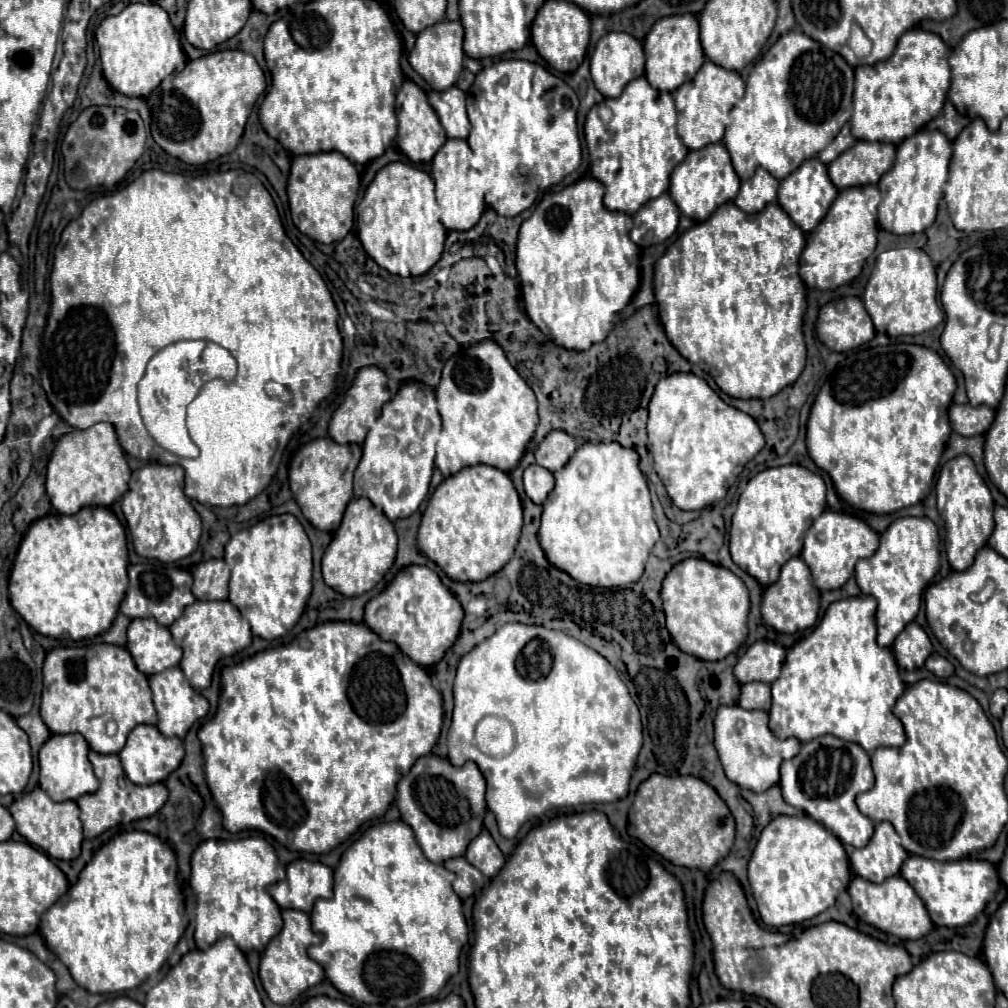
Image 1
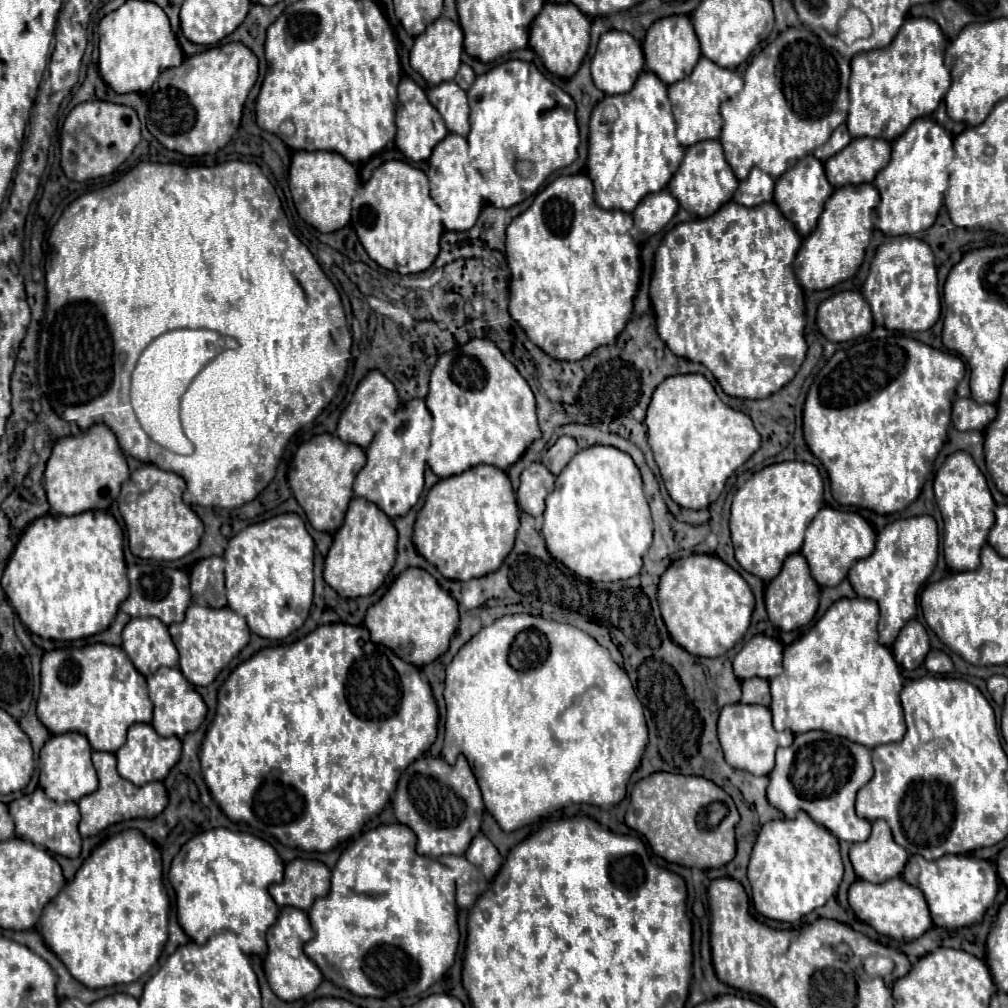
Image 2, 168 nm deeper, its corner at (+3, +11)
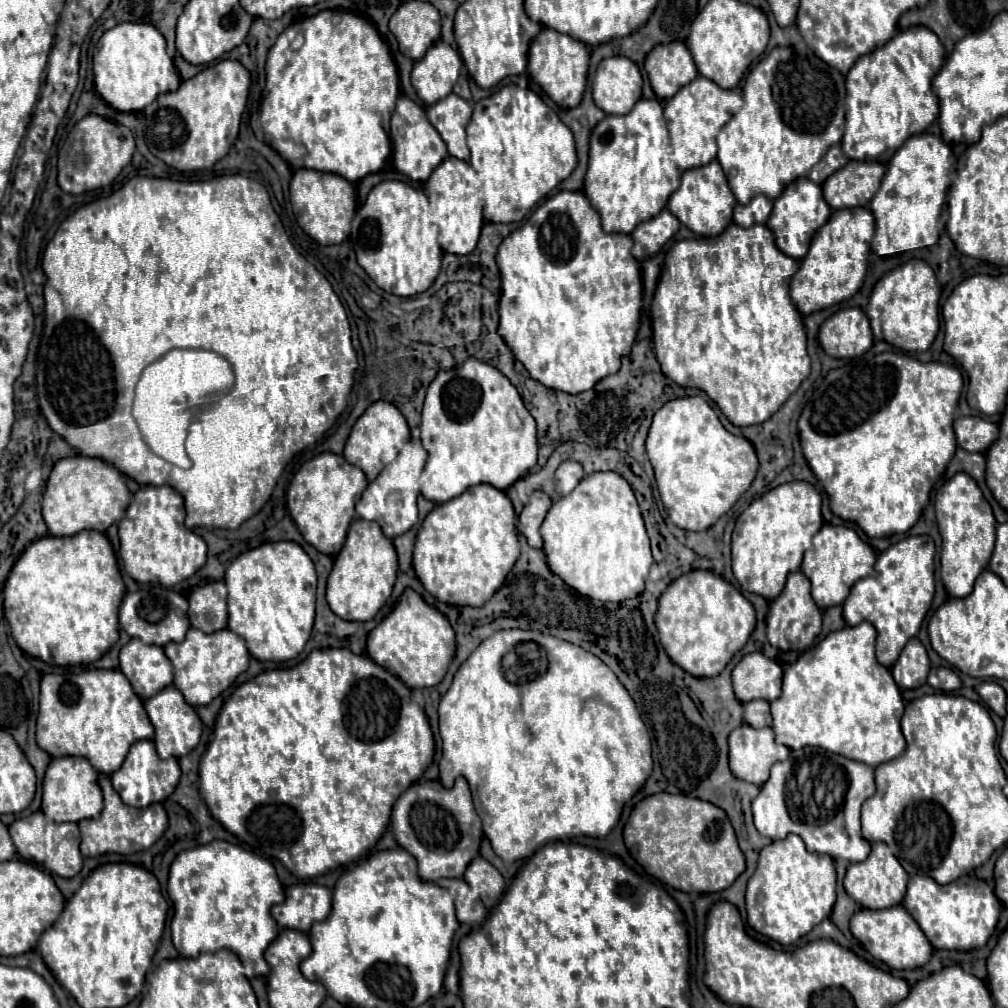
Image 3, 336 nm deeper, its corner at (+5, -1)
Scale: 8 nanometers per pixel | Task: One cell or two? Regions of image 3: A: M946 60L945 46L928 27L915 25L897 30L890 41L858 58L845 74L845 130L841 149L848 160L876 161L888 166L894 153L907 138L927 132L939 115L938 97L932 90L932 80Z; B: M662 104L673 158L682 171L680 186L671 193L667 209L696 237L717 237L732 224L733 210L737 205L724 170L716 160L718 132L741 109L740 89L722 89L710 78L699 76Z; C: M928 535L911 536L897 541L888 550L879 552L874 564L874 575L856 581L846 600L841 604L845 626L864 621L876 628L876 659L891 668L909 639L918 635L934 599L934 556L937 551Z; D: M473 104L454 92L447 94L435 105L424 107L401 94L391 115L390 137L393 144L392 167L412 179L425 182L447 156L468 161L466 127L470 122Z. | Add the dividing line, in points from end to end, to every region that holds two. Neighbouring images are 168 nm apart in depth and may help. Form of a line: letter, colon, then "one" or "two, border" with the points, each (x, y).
A: one
B: two, border (715, 159), (694, 168), (687, 168), (682, 172)
C: one
D: two, border (425, 107), (426, 118), (439, 134), (449, 155)

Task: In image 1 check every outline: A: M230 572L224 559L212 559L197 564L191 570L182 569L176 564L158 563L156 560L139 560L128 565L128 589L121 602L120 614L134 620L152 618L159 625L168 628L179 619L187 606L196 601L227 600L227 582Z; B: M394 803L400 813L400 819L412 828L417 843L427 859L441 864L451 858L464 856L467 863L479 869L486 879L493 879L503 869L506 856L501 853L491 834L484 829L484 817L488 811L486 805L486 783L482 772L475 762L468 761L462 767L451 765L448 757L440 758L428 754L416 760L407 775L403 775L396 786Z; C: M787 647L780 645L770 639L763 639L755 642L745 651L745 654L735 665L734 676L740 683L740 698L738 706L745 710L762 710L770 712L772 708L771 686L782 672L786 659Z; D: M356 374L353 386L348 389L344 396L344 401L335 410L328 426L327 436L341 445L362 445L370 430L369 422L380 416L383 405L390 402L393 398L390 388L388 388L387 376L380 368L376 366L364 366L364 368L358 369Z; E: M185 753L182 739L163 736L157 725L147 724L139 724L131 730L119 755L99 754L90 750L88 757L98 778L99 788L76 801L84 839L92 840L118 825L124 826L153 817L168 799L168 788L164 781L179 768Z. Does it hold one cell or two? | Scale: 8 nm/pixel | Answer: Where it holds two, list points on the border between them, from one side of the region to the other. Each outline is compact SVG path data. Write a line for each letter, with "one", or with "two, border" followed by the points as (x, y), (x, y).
A: two, border (191, 570), (191, 593), (196, 600)
B: two, border (484, 829), (468, 844), (464, 855)
C: two, border (740, 685), (748, 681), (762, 681), (769, 685)
D: one
E: two, border (119, 755), (124, 773), (134, 783), (148, 785), (158, 781), (163, 782)

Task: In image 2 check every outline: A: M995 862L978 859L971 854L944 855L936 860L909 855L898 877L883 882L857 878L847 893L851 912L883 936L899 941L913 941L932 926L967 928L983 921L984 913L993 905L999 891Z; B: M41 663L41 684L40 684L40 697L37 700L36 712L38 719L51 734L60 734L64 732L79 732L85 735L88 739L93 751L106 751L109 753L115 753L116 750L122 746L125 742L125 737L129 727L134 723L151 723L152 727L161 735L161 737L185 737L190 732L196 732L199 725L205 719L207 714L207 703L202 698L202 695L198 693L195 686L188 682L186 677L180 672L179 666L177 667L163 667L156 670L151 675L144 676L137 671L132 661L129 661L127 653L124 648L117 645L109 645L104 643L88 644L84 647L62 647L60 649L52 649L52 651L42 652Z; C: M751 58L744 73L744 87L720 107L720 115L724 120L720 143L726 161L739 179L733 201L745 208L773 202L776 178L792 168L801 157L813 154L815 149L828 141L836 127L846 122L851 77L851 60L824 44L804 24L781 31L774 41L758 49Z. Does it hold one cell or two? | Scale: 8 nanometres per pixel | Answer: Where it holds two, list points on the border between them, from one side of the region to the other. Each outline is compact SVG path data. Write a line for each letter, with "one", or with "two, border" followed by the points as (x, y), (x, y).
A: two, border (901, 875), (922, 893), (933, 925)
B: two, border (145, 676), (147, 696), (152, 704), (151, 722)
C: two, border (739, 180), (745, 178), (753, 167), (761, 168), (774, 180)

